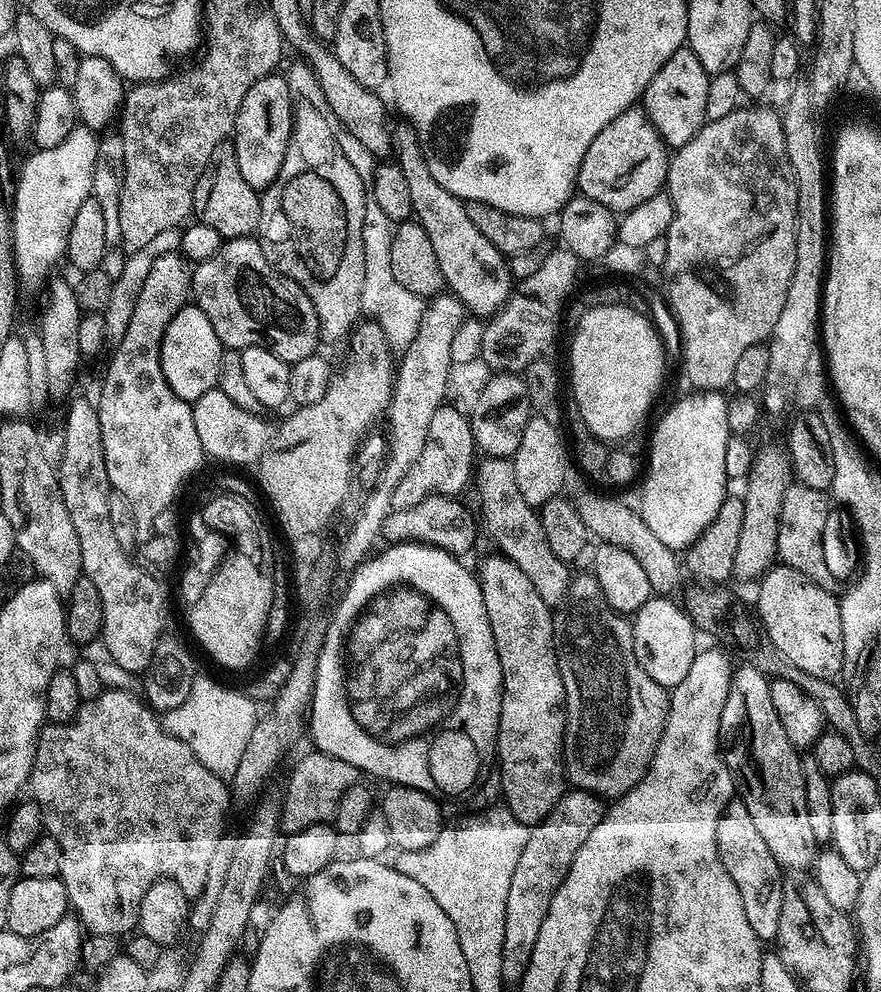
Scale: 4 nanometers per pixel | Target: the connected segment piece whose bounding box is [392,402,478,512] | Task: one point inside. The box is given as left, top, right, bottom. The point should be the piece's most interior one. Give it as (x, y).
(447, 465)

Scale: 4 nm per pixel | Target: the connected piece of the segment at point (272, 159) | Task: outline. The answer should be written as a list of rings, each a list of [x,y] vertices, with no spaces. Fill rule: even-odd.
[[[283,75],[264,76],[250,90],[246,90],[246,98],[242,98],[242,106],[236,115],[234,143],[238,170],[242,170],[242,178],[250,182],[257,190],[270,187],[278,178],[278,170],[282,170],[282,162],[286,158],[288,144],[292,140],[292,95],[287,79]]]

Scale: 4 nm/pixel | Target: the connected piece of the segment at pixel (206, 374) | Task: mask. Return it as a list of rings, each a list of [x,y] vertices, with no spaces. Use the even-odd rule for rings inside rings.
[[[196,303],[185,304],[182,310],[178,310],[178,314],[174,314],[174,322],[166,326],[160,347],[162,374],[166,382],[170,382],[170,390],[174,390],[178,398],[191,402],[202,398],[206,390],[217,387],[221,351],[222,345],[218,334],[214,334],[214,326],[210,326],[210,318],[202,314]]]

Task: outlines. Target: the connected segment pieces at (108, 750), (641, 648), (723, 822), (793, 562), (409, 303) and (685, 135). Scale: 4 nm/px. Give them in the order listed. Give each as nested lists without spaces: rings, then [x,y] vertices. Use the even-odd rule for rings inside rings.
[[[123,688],[106,690],[98,698],[81,703],[78,714],[71,724],[45,723],[40,730],[40,735],[36,737],[36,753],[30,777],[30,796],[42,810],[44,832],[53,836],[62,850],[59,878],[66,886],[71,911],[80,921],[83,931],[93,936],[120,938],[123,937],[123,932],[131,933],[140,922],[142,897],[145,896],[146,890],[150,890],[150,886],[154,886],[156,880],[174,879],[182,885],[189,898],[199,896],[204,889],[208,872],[217,859],[216,843],[219,842],[220,831],[224,828],[224,815],[230,812],[230,788],[225,777],[216,776],[209,768],[202,766],[202,762],[196,760],[194,750],[190,750],[186,742],[174,738],[165,730],[157,713],[153,712],[139,695],[136,697],[136,694],[135,691]]]
[[[653,595],[630,620],[638,666],[642,666],[642,670],[646,670],[646,674],[650,674],[650,678],[654,678],[654,682],[658,682],[658,686],[665,690],[676,688],[678,682],[686,678],[686,673],[690,671],[690,662],[694,662],[698,651],[697,625],[681,605],[679,608],[675,604],[676,602],[667,596]]]
[[[733,798],[726,806],[718,822],[716,841],[722,866],[726,866],[726,874],[734,878],[734,886],[738,886],[738,894],[742,894],[742,907],[746,910],[746,918],[754,934],[758,934],[761,942],[775,941],[778,914],[782,914],[782,869],[774,854],[770,854],[766,841],[758,835],[758,829],[750,819],[750,810],[746,810],[739,798]]]
[[[799,482],[789,483],[786,494],[782,498],[776,554],[779,563],[786,565],[788,568],[798,570],[803,576],[810,578],[826,591],[835,593],[838,581],[835,576],[830,574],[829,567],[826,566],[825,557],[828,552],[823,538],[829,511],[830,500],[825,493]]]
[[[368,198],[364,201],[364,225],[362,226],[362,250],[366,258],[366,278],[362,278],[361,313],[365,317],[374,318],[380,324],[393,349],[403,350],[410,346],[414,334],[418,334],[418,322],[422,322],[425,297],[410,294],[398,278],[394,278],[394,270],[390,270],[390,242],[394,222],[382,214],[378,202]]]
[[[687,46],[674,50],[670,58],[666,58],[666,66],[650,78],[650,86],[646,86],[642,97],[644,113],[650,118],[654,130],[658,130],[661,140],[669,149],[675,150],[686,146],[694,134],[706,122],[706,90],[710,77],[702,70],[702,62],[698,62],[698,54],[691,52]]]

